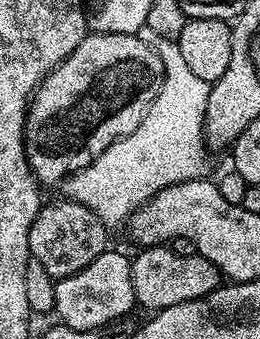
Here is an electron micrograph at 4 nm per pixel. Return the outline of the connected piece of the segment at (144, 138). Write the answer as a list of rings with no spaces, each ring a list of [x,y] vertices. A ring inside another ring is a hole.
[[[172,45],[171,50],[164,49],[162,55],[163,83],[153,104],[149,104],[149,112],[145,112],[141,124],[137,124],[137,128],[133,128],[129,136],[117,139],[112,146],[105,148],[105,152],[101,152],[101,156],[97,156],[97,160],[93,160],[61,184],[64,199],[89,208],[89,212],[93,212],[93,216],[100,218],[103,225],[108,228],[119,226],[122,222],[124,225],[131,215],[157,192],[173,184],[191,182],[195,178],[203,178],[206,175],[209,150],[205,145],[203,121],[209,104],[212,83],[201,80],[201,76],[196,76],[189,69],[185,56],[181,56],[179,45]]]

